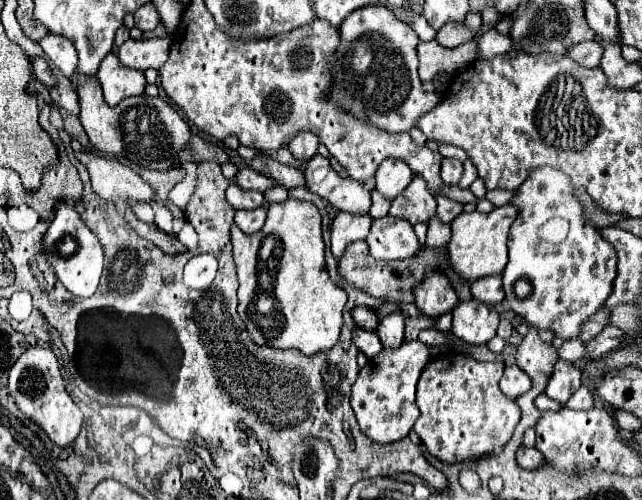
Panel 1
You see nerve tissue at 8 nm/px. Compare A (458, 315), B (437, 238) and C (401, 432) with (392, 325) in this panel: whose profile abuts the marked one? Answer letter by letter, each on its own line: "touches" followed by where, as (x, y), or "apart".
A: apart
B: apart
C: touches (394, 346)

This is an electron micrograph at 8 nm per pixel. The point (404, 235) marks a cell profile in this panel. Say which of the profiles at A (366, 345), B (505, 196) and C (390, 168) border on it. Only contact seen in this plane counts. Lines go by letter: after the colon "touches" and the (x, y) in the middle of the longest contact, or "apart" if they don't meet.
A: apart
B: apart
C: apart

